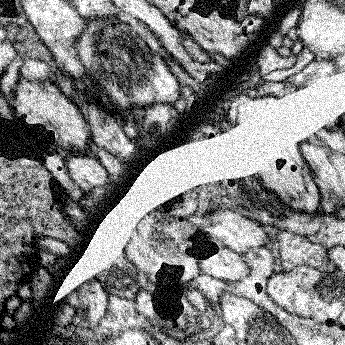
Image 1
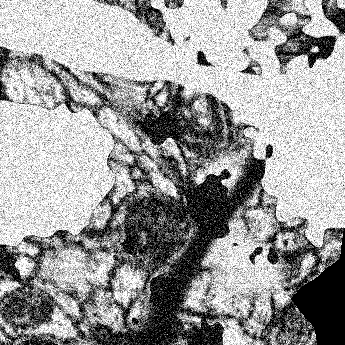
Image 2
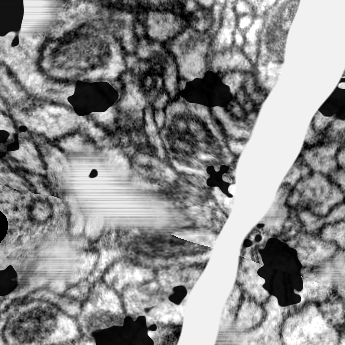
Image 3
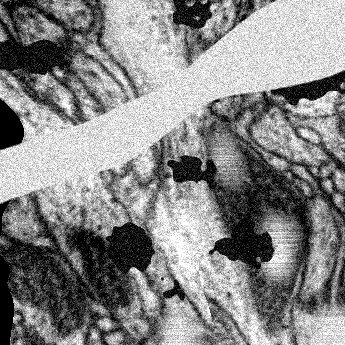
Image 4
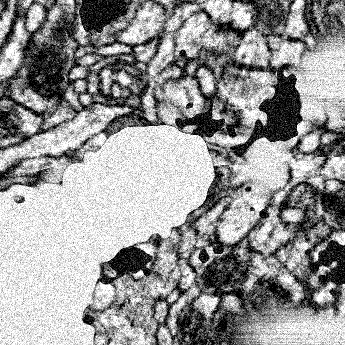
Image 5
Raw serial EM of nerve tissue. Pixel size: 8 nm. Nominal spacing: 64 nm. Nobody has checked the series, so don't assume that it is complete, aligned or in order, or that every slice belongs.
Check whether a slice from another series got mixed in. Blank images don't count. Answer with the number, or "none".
4

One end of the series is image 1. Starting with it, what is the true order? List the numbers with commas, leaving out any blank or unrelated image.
1, 2, 3, 5

